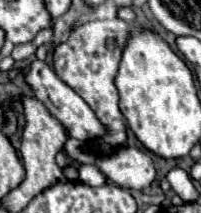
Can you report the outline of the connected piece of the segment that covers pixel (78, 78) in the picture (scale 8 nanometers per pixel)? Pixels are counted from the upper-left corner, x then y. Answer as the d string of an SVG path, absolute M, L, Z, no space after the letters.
M119 17L111 21L89 21L75 27L69 39L57 45L53 53L53 65L59 79L65 81L75 93L79 93L95 111L99 121L107 127L107 133L103 137L87 141L87 149L93 151L95 155L109 155L127 143L125 123L119 111L119 93L113 81L117 77L119 61L127 45L127 39L131 37L131 31L133 31L131 25Z

